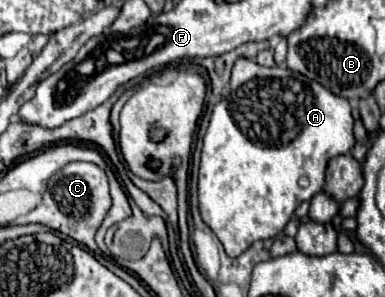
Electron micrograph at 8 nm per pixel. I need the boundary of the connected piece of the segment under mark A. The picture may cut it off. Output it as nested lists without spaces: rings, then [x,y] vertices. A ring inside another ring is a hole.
[[[252,59],[236,61],[230,79],[230,95],[214,107],[204,135],[198,181],[202,221],[222,241],[230,257],[240,255],[258,239],[276,237],[294,215],[294,209],[322,191],[326,163],[336,155],[348,153],[356,143],[352,123],[348,99],[332,95],[320,83],[288,67],[262,67]],[[300,177],[308,179],[308,187],[298,185]]]

